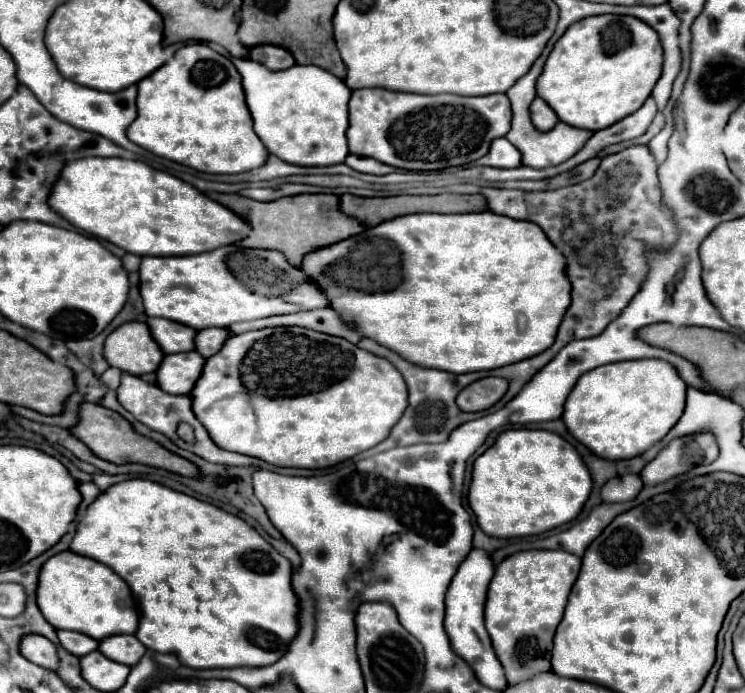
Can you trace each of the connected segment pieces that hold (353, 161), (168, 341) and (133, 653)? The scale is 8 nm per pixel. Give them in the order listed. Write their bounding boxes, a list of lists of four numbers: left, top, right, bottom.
[[345,154,395,174],[147,318,197,354],[99,634,147,666]]

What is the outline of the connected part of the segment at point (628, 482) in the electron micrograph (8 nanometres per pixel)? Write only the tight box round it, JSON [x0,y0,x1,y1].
[601,474,643,504]

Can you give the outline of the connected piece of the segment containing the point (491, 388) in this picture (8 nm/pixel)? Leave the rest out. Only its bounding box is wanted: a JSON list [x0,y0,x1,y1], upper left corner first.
[457,378,509,412]

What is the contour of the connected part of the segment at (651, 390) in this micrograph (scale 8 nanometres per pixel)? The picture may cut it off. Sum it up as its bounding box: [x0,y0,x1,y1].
[563,360,687,462]

